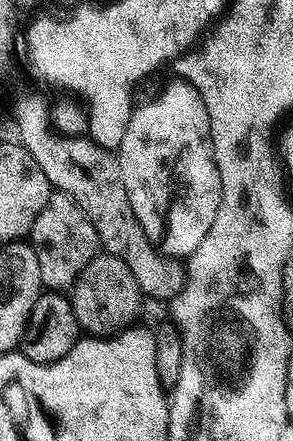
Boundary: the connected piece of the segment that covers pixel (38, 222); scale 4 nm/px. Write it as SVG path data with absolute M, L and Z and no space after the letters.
M52 191L45 207L41 207L41 215L37 215L29 234L29 243L35 248L37 264L41 267L43 287L47 291L72 289L81 271L85 271L87 264L101 253L97 231L93 231L93 223L89 223L81 207L77 207L77 203L69 199L69 195L58 191Z

